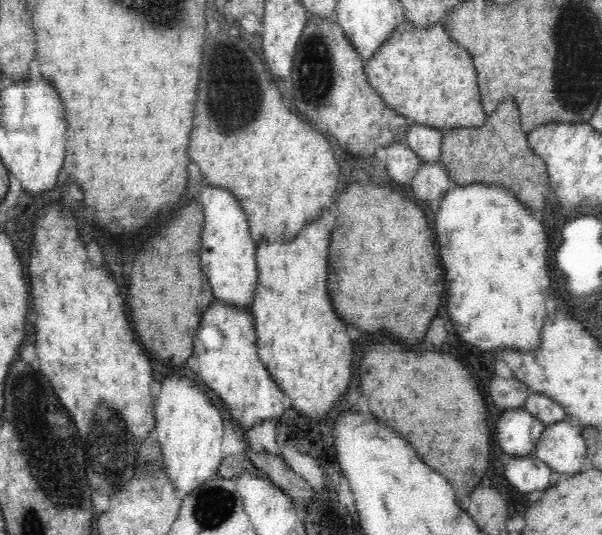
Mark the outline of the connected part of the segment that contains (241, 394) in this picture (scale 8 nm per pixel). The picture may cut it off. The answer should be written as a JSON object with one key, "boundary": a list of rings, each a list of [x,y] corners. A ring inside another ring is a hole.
{"boundary":[[[214,300],[201,316],[199,327],[193,338],[193,357],[198,361],[202,382],[222,400],[230,416],[236,420],[241,434],[245,434],[253,426],[266,420],[279,422],[282,416],[286,416],[282,407],[284,393],[278,390],[271,373],[264,368],[263,361],[259,359],[254,319],[248,310],[237,309],[233,305],[225,305],[222,301]]]}

